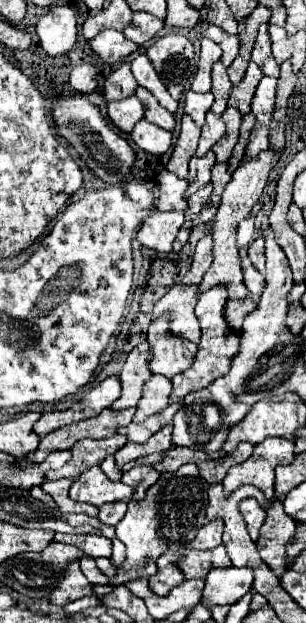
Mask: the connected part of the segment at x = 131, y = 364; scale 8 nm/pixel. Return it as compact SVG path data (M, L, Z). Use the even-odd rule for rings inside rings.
M147 341L139 343L137 347L133 347L127 355L127 361L123 365L121 371L121 397L111 405L111 409L121 411L127 407L135 407L137 401L141 399L141 389L145 385L145 381L151 377L149 371L149 359L151 359L151 347Z

